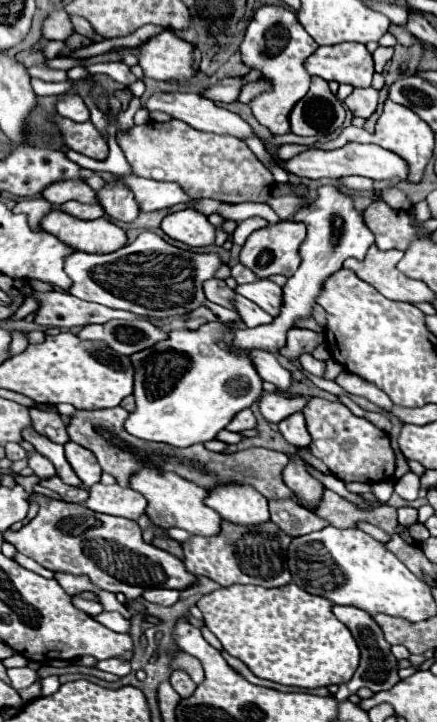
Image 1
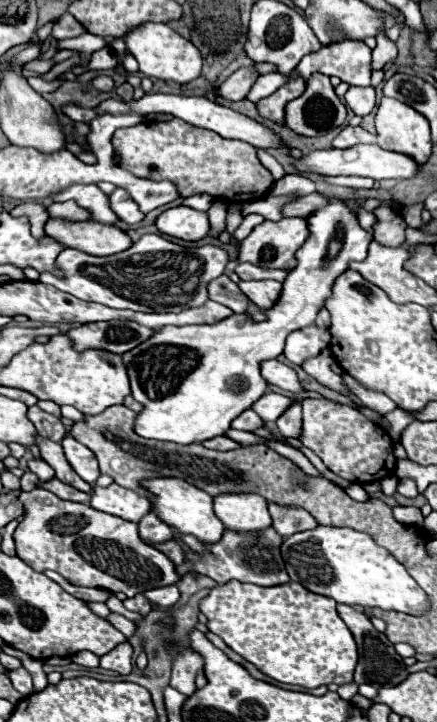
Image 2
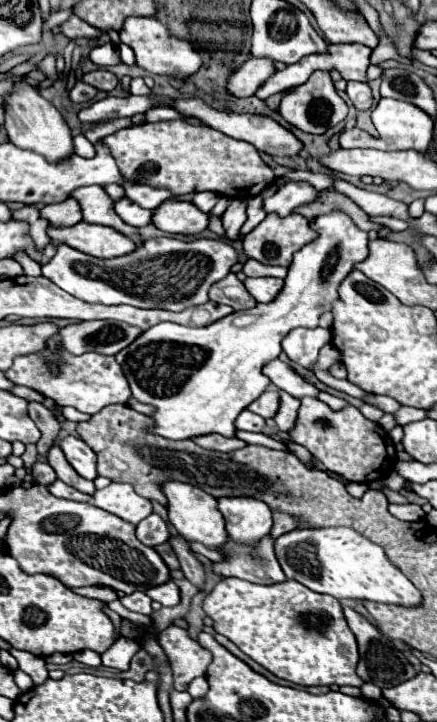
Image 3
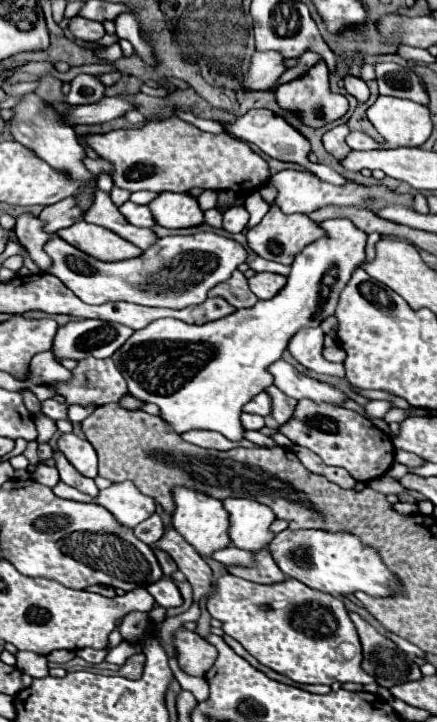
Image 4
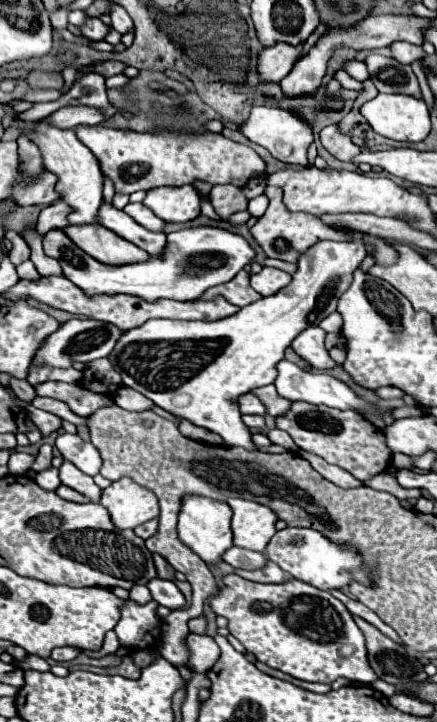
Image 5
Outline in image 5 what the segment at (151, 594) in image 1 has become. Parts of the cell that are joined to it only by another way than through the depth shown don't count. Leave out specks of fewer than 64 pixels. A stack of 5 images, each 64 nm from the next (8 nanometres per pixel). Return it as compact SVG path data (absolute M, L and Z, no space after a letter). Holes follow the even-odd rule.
M150 580L148 582L148 590L152 592L152 598L160 604L160 606L166 606L170 610L178 610L178 608L184 608L186 600L184 600L184 594L176 588L174 582L168 582L168 580Z

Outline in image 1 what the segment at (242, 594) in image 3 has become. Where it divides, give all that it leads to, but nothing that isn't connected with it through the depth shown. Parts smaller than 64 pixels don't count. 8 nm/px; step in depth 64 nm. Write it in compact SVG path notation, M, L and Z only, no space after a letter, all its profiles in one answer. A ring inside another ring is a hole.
M294 582L282 588L232 584L202 596L196 606L204 614L204 624L222 642L224 650L240 658L260 678L268 678L272 682L286 686L320 688L320 686L348 682L358 668L360 650L350 630L332 614L334 604L330 600L324 600L322 596L308 594Z

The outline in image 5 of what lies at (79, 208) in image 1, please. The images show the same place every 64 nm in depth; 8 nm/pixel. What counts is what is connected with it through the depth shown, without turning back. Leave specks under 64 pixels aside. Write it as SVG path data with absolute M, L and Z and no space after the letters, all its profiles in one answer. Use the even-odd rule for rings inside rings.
M56 200L54 204L42 208L38 222L36 222L36 232L46 234L52 228L66 228L68 212L70 212L70 208L68 208L68 204L64 204L64 200Z

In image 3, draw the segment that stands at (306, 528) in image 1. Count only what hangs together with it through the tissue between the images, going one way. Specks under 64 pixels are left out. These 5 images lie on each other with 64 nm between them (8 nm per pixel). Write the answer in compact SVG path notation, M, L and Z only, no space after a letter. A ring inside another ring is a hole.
M278 514L276 518L274 518L274 526L272 526L272 538L276 538L276 536L280 536L280 534L284 534L284 532L290 532L294 528L294 520L288 516L288 514Z

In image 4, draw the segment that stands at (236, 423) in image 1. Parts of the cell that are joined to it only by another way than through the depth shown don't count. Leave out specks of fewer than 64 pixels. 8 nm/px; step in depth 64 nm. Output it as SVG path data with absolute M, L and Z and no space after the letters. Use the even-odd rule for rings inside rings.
M242 414L242 424L246 430L262 430L264 428L264 418L256 414Z

